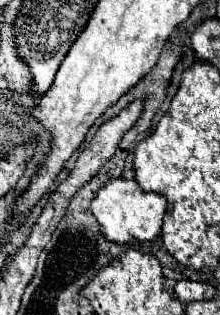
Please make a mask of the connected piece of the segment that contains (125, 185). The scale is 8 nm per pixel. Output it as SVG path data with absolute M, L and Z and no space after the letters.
M112 179L108 181L92 201L92 213L100 221L102 233L110 241L130 243L130 241L152 241L160 235L160 221L166 213L166 197L160 193L142 191L136 179Z

